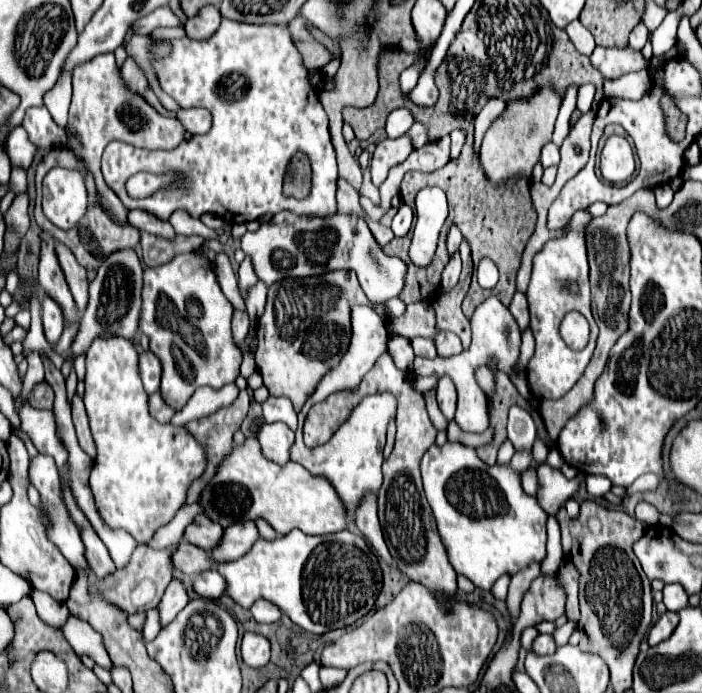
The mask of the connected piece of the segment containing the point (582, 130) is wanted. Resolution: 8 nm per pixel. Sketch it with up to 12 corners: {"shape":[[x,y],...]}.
{"shape":[[595,113],[573,125],[561,145],[553,185],[563,187],[589,159]]}

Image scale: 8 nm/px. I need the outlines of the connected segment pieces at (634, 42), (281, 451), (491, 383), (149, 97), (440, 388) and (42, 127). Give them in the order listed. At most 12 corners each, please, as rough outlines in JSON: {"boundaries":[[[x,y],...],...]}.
{"boundaries":[[[643,25],[633,29],[631,47],[643,49],[647,43],[647,29]],[[263,423],[257,441],[269,461],[289,461],[295,433],[285,423]],[[486,366],[476,370],[477,383],[486,394],[495,390],[495,377]],[[131,59],[123,63],[121,77],[129,93],[145,97],[153,109],[169,115],[149,89],[143,71]],[[451,381],[437,383],[437,403],[451,421],[455,415],[455,395]],[[31,107],[23,127],[39,147],[67,145],[45,107]]]}

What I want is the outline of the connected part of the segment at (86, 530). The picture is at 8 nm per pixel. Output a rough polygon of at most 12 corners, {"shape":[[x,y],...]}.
{"shape":[[65,487],[67,509],[81,529],[85,561],[97,579],[115,573],[105,545]]}

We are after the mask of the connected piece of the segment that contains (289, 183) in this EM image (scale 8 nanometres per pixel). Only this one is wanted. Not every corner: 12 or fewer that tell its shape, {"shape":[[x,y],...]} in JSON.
{"shape":[[298,152],[283,183],[283,194],[303,199],[311,189],[311,167]]}

